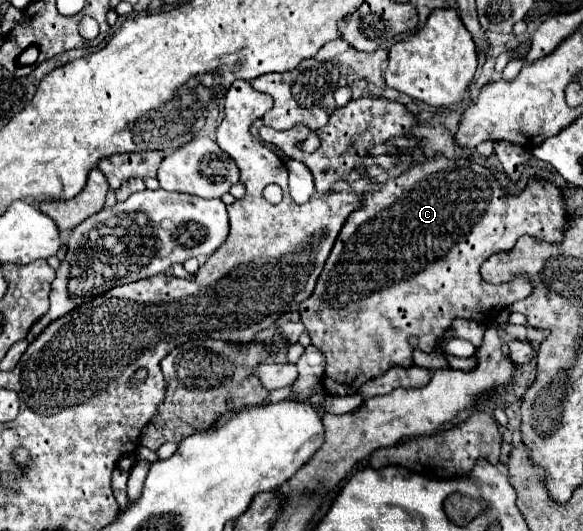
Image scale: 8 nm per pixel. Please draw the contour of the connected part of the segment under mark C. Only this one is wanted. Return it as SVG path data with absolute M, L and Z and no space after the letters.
M436 157L436 159L428 159L420 165L412 165L406 173L402 173L396 179L388 179L382 185L382 191L376 193L364 193L364 207L354 211L354 215L350 215L336 239L336 245L326 261L326 269L322 271L322 275L318 277L318 283L312 291L312 295L300 305L300 319L306 325L306 331L312 339L312 345L318 347L324 355L326 355L326 373L324 373L324 389L328 395L354 395L358 393L360 385L364 385L368 379L376 379L378 375L384 375L390 367L412 367L414 359L412 359L412 347L408 343L410 335L422 335L422 351L424 353L432 353L434 347L438 345L438 341L444 337L444 333L450 329L454 319L474 319L482 325L492 325L496 321L496 317L500 315L502 309L510 307L512 303L528 297L532 293L532 285L528 279L524 277L516 277L510 283L502 283L502 285L492 285L486 283L480 277L480 267L482 263L492 255L492 253L506 253L512 251L514 243L518 241L520 235L532 235L540 241L548 241L548 243L560 243L564 239L564 225L566 225L566 207L564 207L564 199L560 195L560 191L548 183L548 181L538 181L538 179L530 179L528 187L516 195L510 197L506 195L498 181L492 177L492 173L488 169L484 169L482 165L474 163L472 159L446 159L446 157Z

